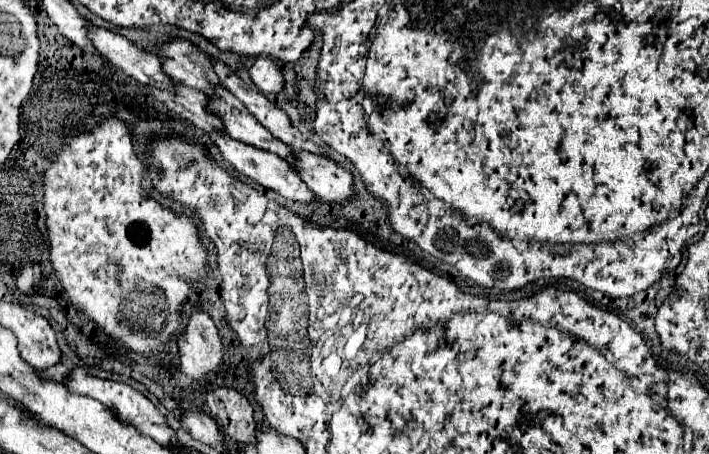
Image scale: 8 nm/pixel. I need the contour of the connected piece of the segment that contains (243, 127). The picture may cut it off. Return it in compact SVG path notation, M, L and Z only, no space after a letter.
M217 87L217 95L211 97L209 111L217 113L223 119L227 135L231 139L259 147L263 151L271 151L285 159L289 165L295 165L297 159L291 149L285 143L279 143L279 139L275 139L259 121L255 121L253 115L243 107L243 103L239 103L239 99L235 99L235 95L225 91L223 87Z

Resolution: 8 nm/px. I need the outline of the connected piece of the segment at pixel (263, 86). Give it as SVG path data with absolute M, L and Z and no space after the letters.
M257 57L253 67L249 69L249 75L255 87L263 93L281 93L285 89L285 79L281 69L269 57Z

